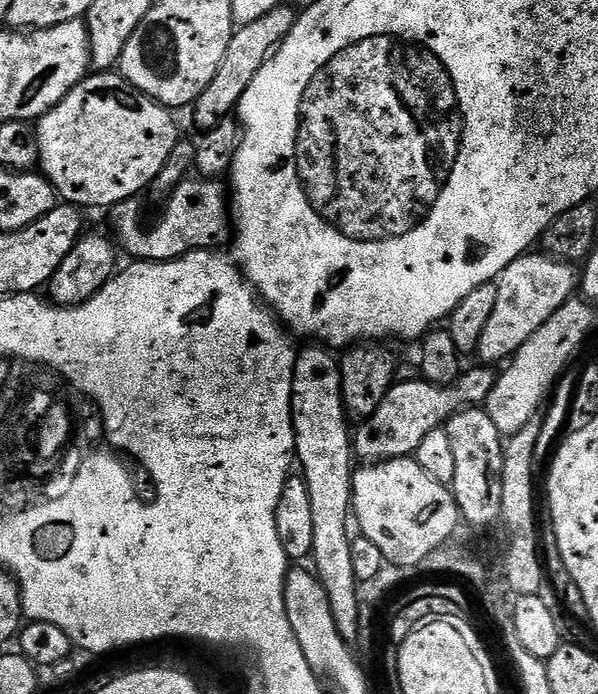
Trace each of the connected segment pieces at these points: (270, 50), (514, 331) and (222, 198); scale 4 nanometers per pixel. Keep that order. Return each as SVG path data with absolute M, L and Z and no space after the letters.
M287 3L270 10L270 14L264 14L258 18L258 22L239 25L233 31L230 38L230 46L226 46L226 58L222 58L222 66L218 66L218 74L202 90L202 94L196 100L196 124L200 130L207 130L218 126L218 122L229 119L239 109L242 94L250 90L250 82L254 82L258 70L266 66L266 62L273 56L281 42L290 34L290 30L296 25L297 9L292 9Z
M547 254L518 257L498 277L498 306L482 330L476 352L485 365L496 366L499 360L507 361L527 340L545 324L563 304L573 299L578 288L578 272L571 263L557 260Z
M189 178L173 190L172 195L163 201L164 213L148 225L144 221L144 212L140 209L140 200L133 198L110 209L112 228L119 247L132 255L133 261L153 260L155 264L170 262L182 258L188 252L201 250L220 250L234 236L234 221L230 211L230 196L220 185L219 179Z

